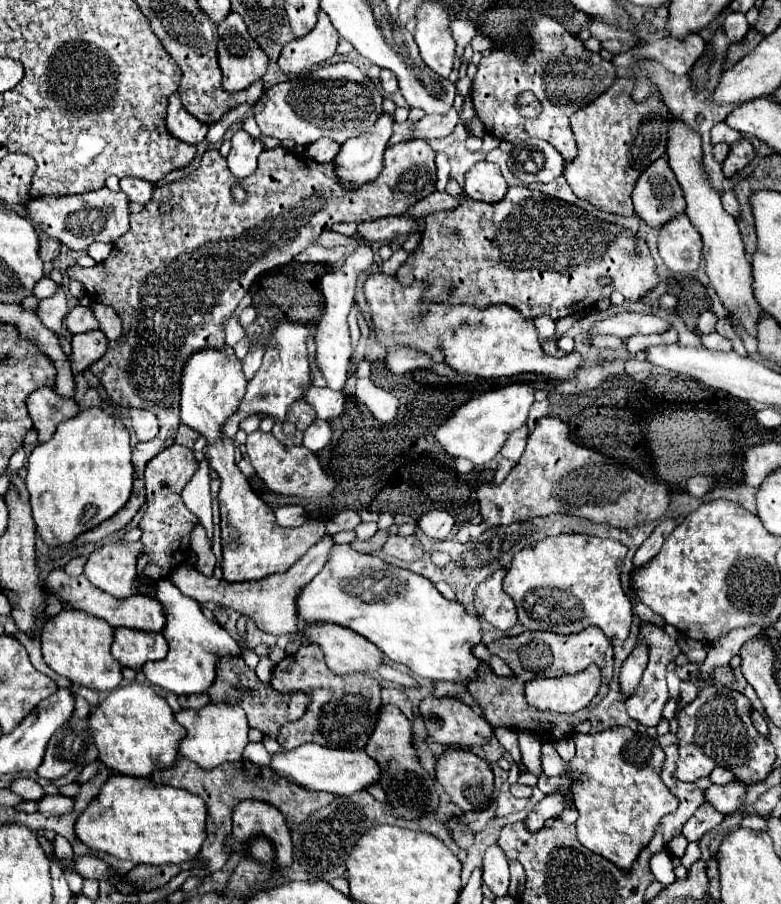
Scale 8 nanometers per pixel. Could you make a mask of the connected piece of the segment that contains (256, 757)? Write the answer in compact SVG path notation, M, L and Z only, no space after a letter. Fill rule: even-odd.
M258 742L258 744L248 744L248 746L244 748L244 758L248 758L248 760L254 762L254 764L268 766L270 760L272 760L272 754L268 754L268 750L264 748L264 744Z

